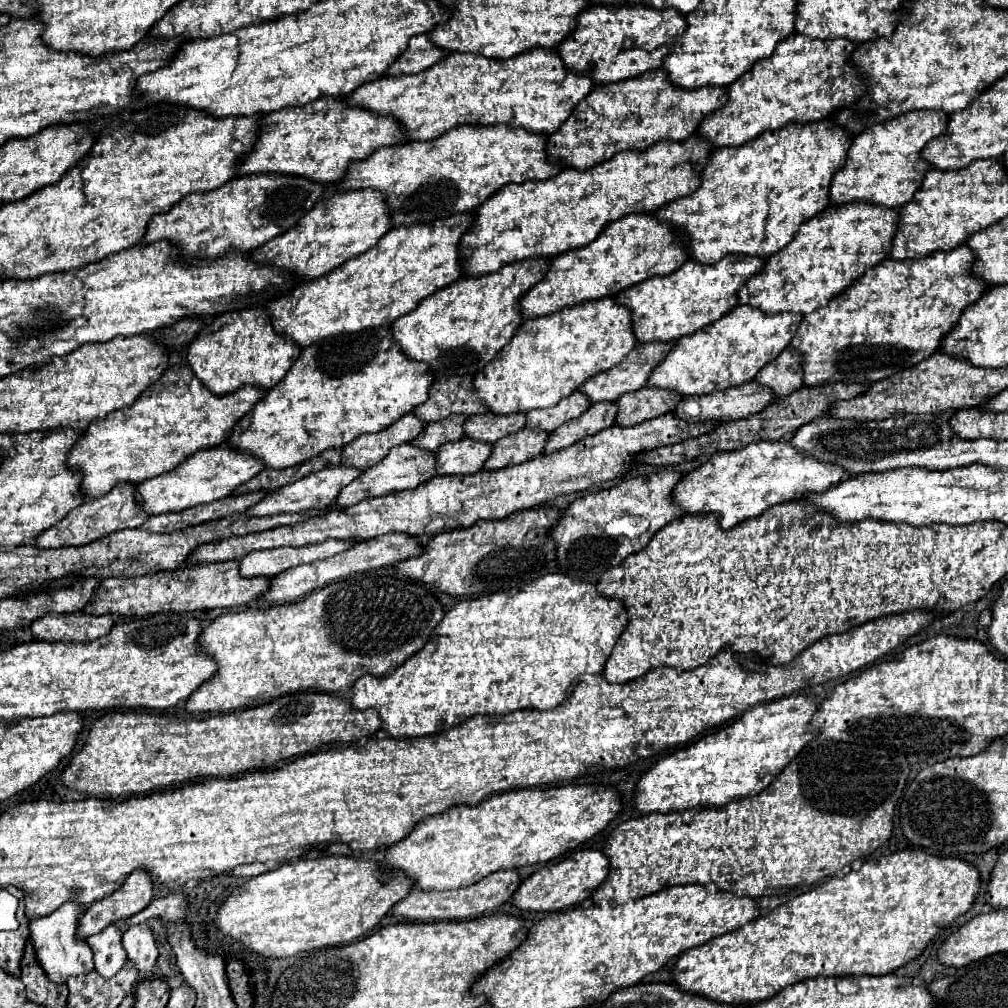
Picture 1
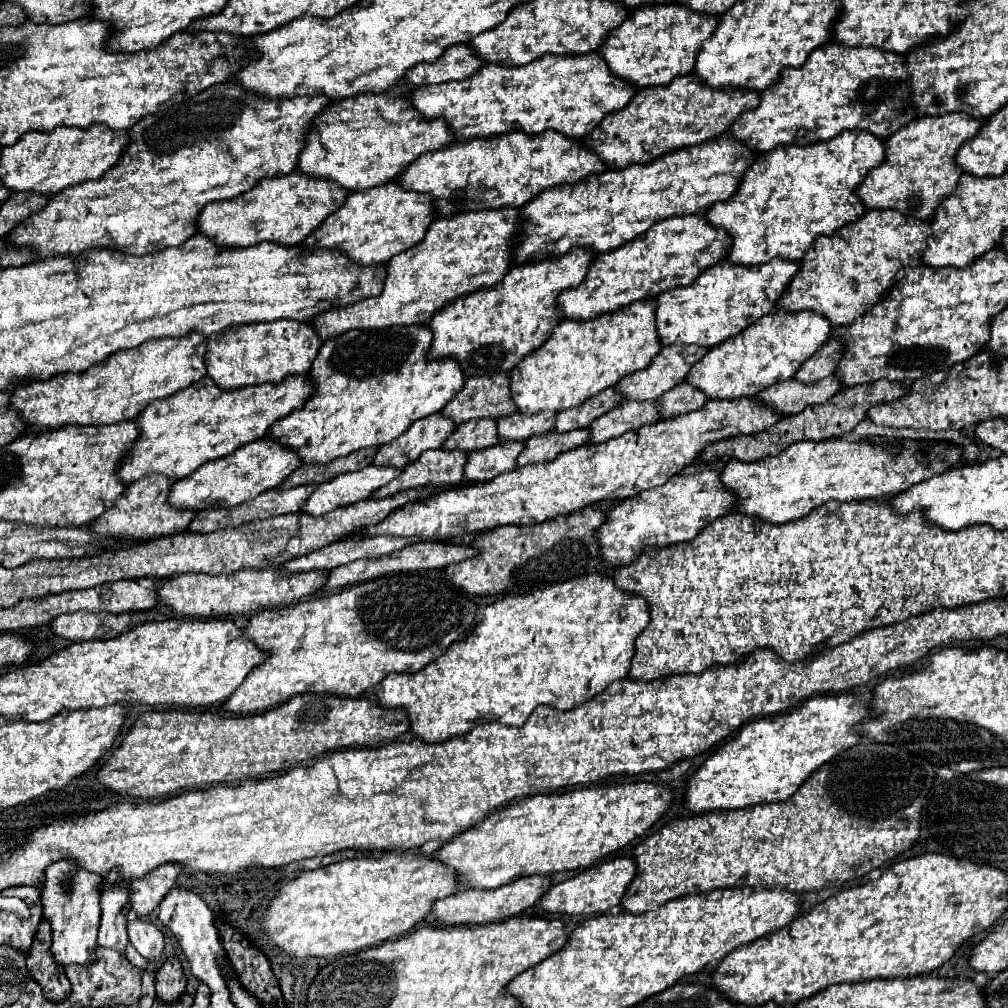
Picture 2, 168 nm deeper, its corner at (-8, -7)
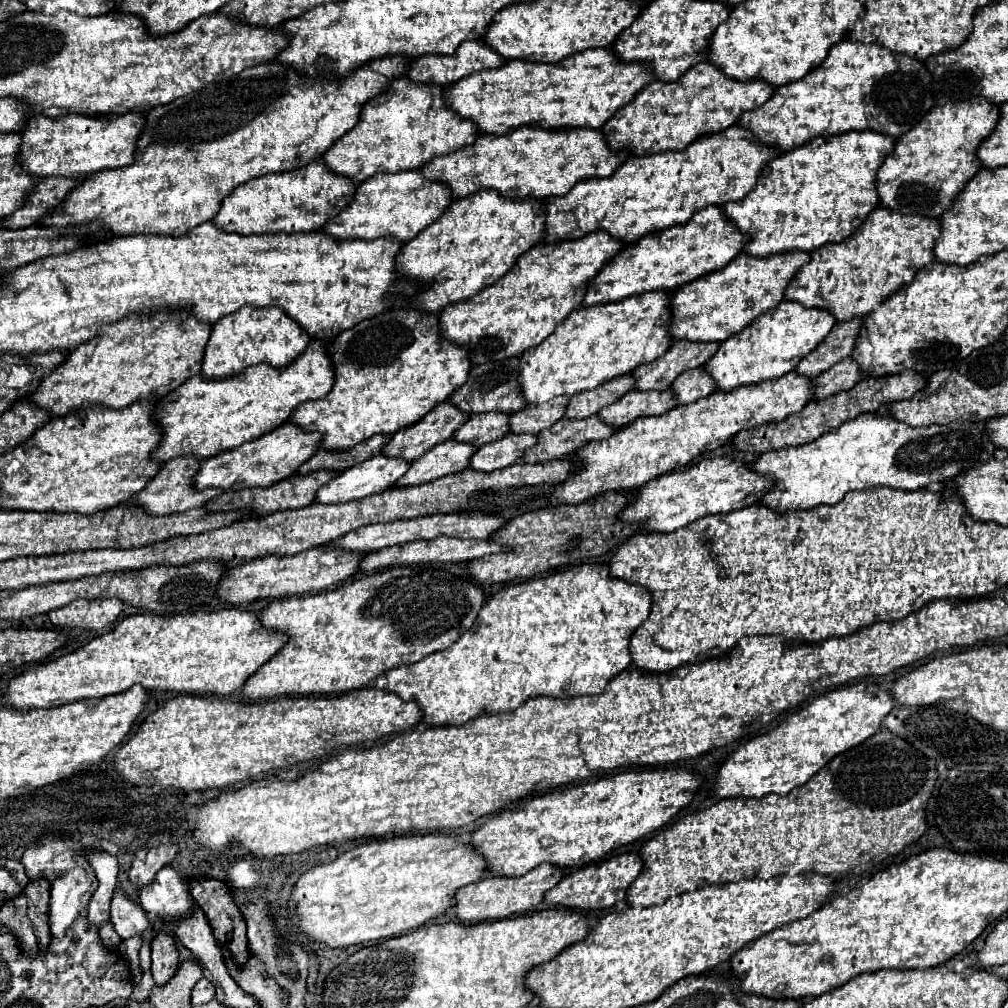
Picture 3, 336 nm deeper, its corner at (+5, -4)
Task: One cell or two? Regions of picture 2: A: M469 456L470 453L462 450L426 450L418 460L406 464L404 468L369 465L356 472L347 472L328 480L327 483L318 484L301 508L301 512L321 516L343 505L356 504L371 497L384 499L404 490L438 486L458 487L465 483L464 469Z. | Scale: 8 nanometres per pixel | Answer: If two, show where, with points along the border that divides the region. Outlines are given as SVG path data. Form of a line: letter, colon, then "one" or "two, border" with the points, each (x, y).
A: two, border (404, 468), (399, 475), (383, 485), (371, 496)

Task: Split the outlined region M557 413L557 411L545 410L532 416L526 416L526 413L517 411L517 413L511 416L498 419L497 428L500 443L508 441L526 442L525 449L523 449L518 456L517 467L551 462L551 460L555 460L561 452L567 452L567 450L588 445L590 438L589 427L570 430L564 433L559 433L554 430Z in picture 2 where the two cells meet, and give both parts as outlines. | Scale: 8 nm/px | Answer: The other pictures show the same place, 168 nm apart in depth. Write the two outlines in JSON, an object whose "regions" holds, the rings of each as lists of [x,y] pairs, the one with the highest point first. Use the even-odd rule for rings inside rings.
{"regions":[[[[545,410],[526,416],[526,413],[512,414],[498,419],[497,428],[500,443],[508,441],[526,442],[531,436],[542,435],[554,430],[557,411]]],[[[589,427],[564,433],[551,430],[542,435],[531,436],[530,440],[526,441],[525,449],[518,456],[517,467],[551,462],[561,452],[588,445],[589,438]]]]}

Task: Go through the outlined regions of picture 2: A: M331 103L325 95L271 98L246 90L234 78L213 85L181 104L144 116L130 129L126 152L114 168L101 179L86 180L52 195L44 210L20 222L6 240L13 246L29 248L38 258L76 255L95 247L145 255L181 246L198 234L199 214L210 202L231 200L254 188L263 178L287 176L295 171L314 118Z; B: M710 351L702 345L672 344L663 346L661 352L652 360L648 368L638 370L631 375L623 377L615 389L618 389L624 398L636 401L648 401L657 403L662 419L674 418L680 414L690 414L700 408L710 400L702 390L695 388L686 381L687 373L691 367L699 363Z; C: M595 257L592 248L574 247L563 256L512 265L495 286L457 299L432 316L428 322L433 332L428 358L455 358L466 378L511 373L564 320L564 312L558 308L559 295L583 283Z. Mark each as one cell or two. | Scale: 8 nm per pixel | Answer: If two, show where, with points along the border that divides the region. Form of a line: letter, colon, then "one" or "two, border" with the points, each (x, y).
A: one
B: two, border (685, 381), (677, 383), (655, 400)
C: one

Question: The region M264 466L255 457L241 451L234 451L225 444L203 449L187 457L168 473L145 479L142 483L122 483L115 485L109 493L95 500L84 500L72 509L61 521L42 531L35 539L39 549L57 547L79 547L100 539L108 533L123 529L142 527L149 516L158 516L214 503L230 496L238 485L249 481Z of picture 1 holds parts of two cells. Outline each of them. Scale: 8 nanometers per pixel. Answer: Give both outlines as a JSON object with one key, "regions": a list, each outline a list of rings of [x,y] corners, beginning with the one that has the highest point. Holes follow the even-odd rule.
{"regions":[[[[221,444],[193,453],[168,473],[136,484],[134,496],[136,503],[149,516],[181,512],[230,496],[238,485],[249,481],[263,470],[264,466],[255,457]]],[[[122,483],[115,485],[114,489],[99,499],[84,500],[83,504],[72,509],[61,521],[42,531],[35,539],[37,547],[53,550],[57,547],[79,547],[100,539],[108,533],[142,527],[149,515],[136,503],[135,487],[134,483]]]]}

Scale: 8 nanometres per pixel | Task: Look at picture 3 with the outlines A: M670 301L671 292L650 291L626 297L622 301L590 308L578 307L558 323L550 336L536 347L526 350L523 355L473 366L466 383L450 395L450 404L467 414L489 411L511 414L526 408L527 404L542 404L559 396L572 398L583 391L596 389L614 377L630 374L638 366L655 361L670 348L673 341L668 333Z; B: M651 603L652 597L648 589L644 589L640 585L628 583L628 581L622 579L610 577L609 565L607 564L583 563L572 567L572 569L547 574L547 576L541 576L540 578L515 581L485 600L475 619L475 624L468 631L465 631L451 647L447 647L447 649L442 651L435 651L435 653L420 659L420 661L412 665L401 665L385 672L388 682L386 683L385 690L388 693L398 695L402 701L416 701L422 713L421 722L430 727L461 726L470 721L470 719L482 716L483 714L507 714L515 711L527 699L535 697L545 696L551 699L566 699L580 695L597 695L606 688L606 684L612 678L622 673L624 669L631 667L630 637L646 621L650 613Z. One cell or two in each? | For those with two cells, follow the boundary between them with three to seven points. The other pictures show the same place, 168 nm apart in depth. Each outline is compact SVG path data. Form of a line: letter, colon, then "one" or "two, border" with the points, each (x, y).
A: two, border (519, 357), (517, 385), (519, 393), (527, 403)
B: one

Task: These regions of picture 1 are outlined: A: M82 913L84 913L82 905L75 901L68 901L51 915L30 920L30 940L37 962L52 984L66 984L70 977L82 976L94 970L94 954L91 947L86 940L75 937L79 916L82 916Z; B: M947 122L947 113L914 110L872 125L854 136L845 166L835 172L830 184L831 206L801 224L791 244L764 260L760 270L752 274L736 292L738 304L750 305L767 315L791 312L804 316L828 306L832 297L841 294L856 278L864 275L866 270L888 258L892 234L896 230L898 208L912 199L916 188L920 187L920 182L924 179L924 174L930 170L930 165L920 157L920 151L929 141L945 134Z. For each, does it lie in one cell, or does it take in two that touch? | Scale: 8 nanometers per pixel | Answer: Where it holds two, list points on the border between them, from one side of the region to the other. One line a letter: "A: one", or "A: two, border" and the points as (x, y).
A: one
B: two, border (831, 205), (843, 204), (858, 199), (871, 204), (897, 208)

